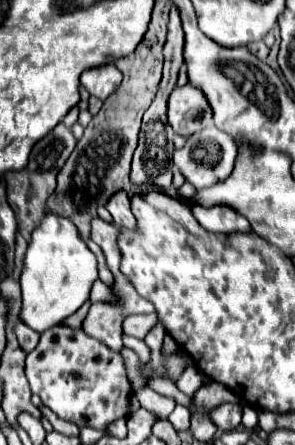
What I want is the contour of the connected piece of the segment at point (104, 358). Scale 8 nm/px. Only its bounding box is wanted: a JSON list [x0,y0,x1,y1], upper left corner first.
[25,326,131,428]

